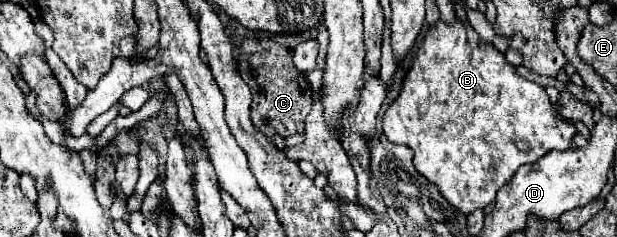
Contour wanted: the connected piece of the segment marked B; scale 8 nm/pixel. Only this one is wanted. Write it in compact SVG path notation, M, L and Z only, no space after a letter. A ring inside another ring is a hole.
M438 20L436 26L428 30L426 38L422 40L422 44L420 44L420 48L418 48L418 52L416 52L416 58L414 58L414 62L412 62L412 68L408 70L408 74L406 74L406 78L404 78L402 92L400 92L400 96L390 104L390 108L386 110L382 124L384 124L384 134L386 134L386 138L388 138L390 142L394 142L394 144L404 144L404 146L412 148L412 150L414 150L414 168L416 168L418 172L422 172L424 178L426 178L432 186L436 186L438 192L440 192L454 208L458 208L458 210L460 210L462 214L466 214L466 216L468 216L470 212L474 212L476 208L486 208L486 206L490 206L490 204L494 202L494 198L496 198L496 192L514 176L514 172L516 172L522 164L528 164L528 160L538 160L540 156L548 154L548 152L554 150L554 148L556 148L556 150L568 150L568 148L570 148L570 142L572 142L572 138L574 138L574 134L576 134L576 128L574 128L572 124L568 124L566 120L558 118L558 116L552 112L550 98L548 98L548 94L546 94L544 88L540 88L540 86L534 84L534 82L528 82L528 80L524 80L524 78L520 78L520 76L514 72L514 66L504 60L504 54L502 54L502 52L498 52L492 44L484 42L484 40L474 32L472 26L468 26L468 24L464 24L464 22L458 22L458 20L456 20L454 24L450 24L450 26Z

